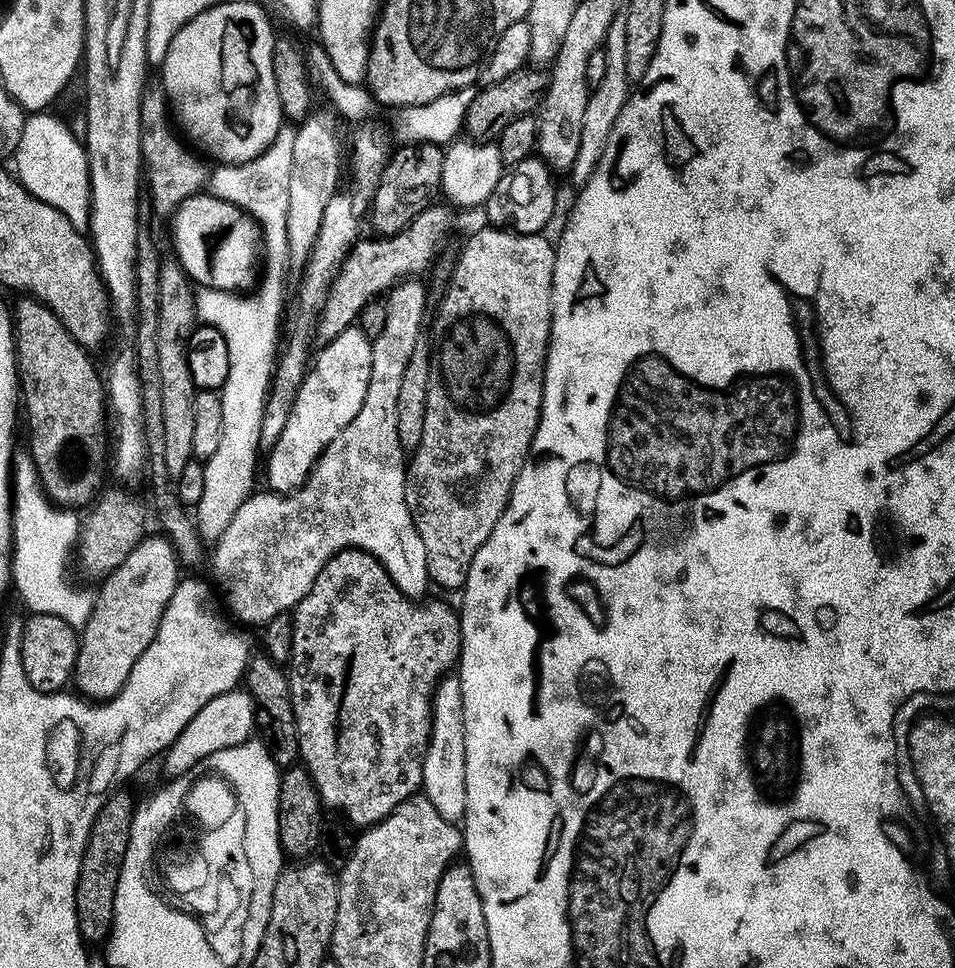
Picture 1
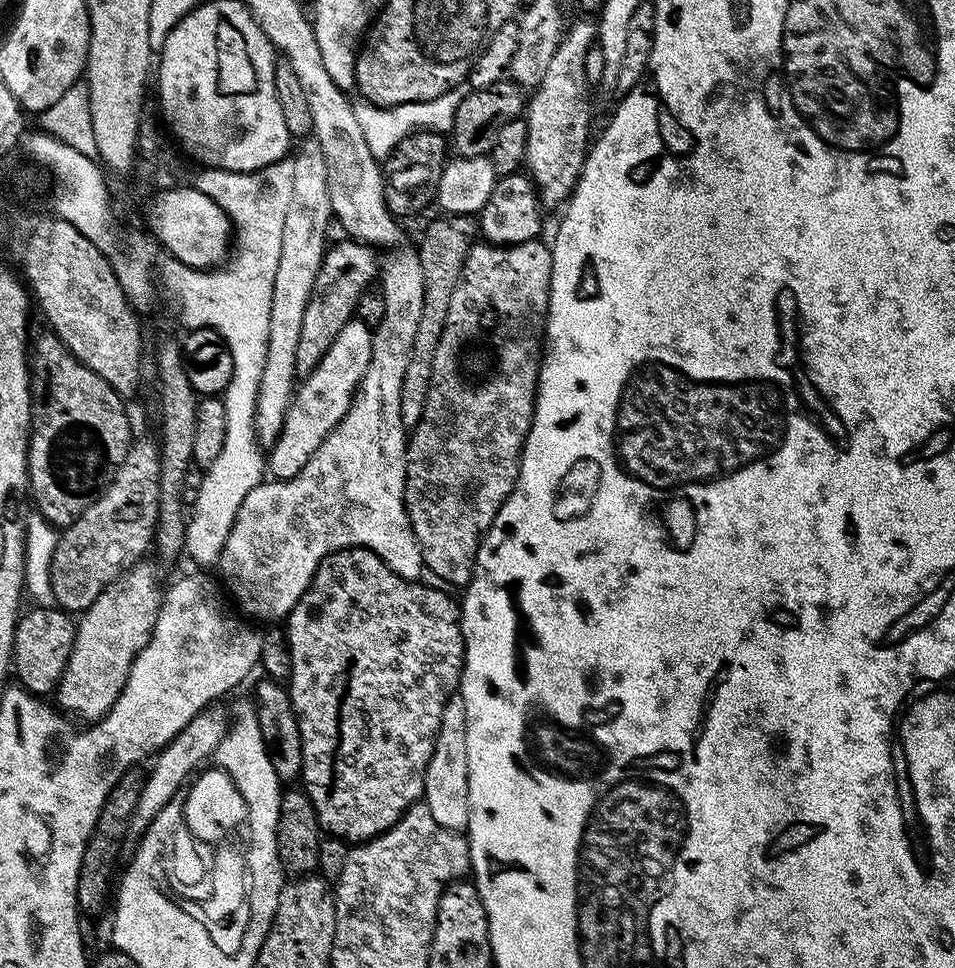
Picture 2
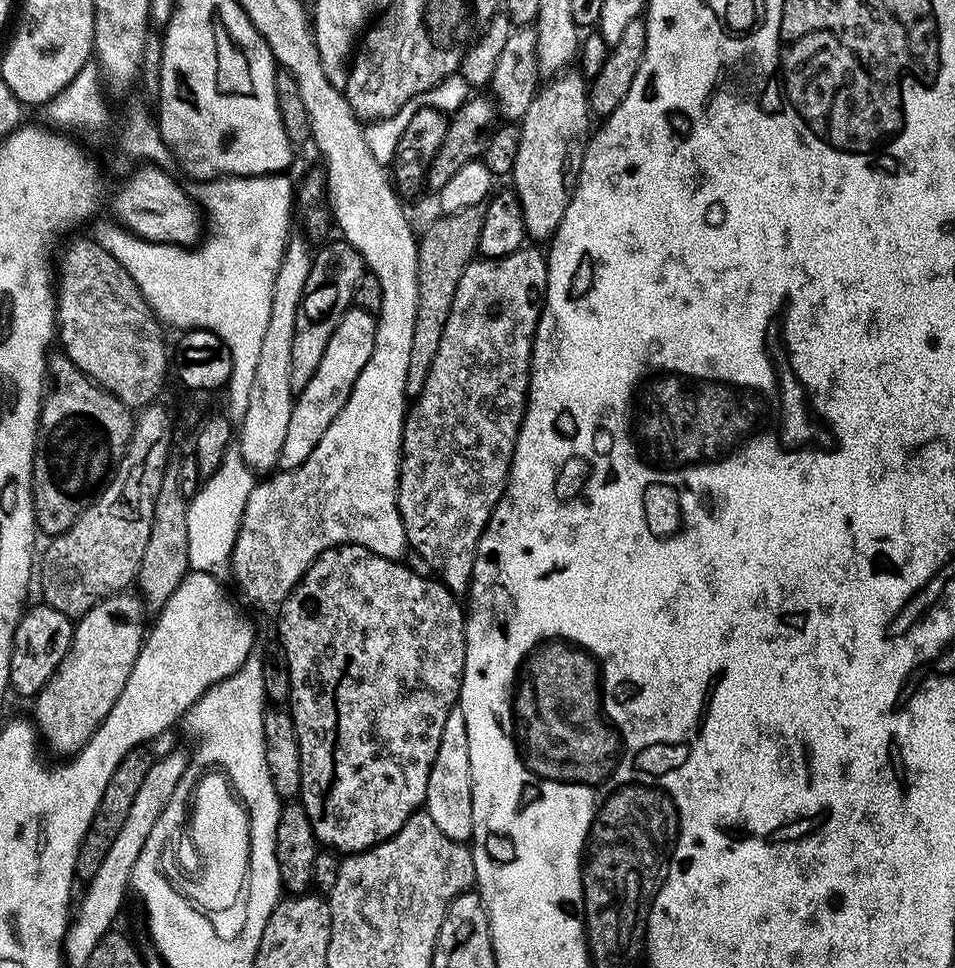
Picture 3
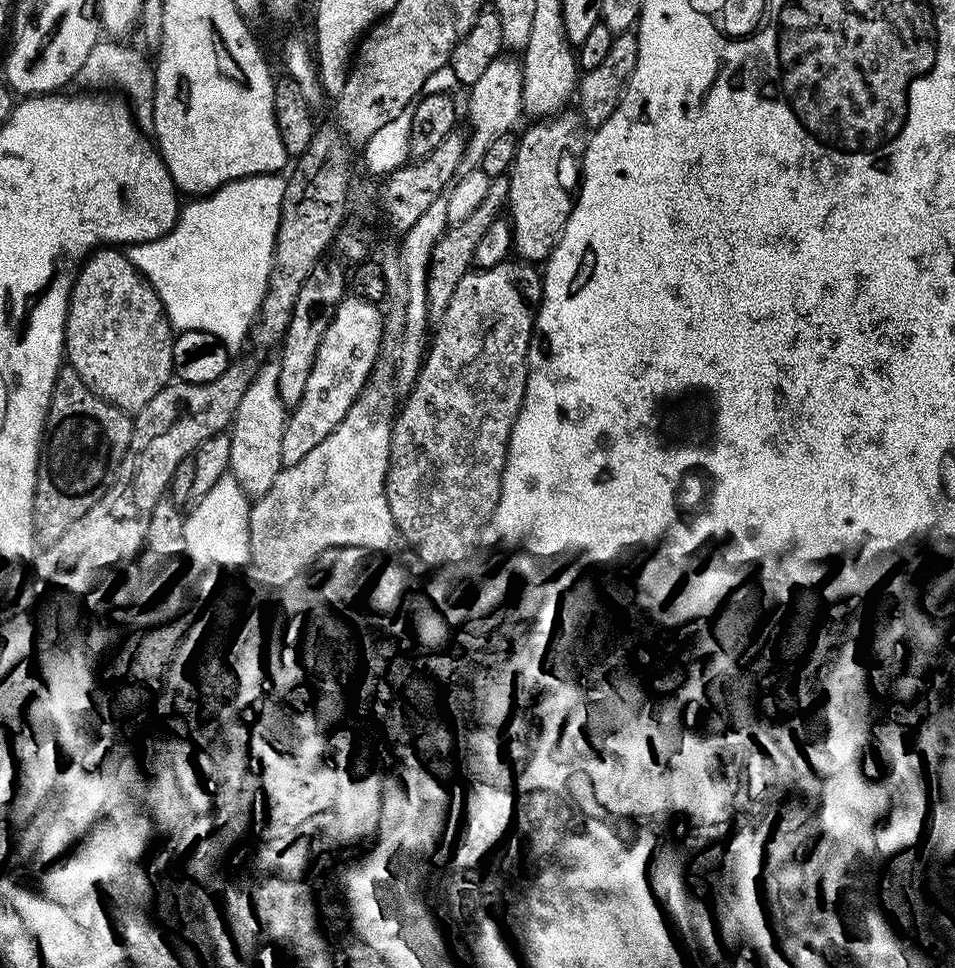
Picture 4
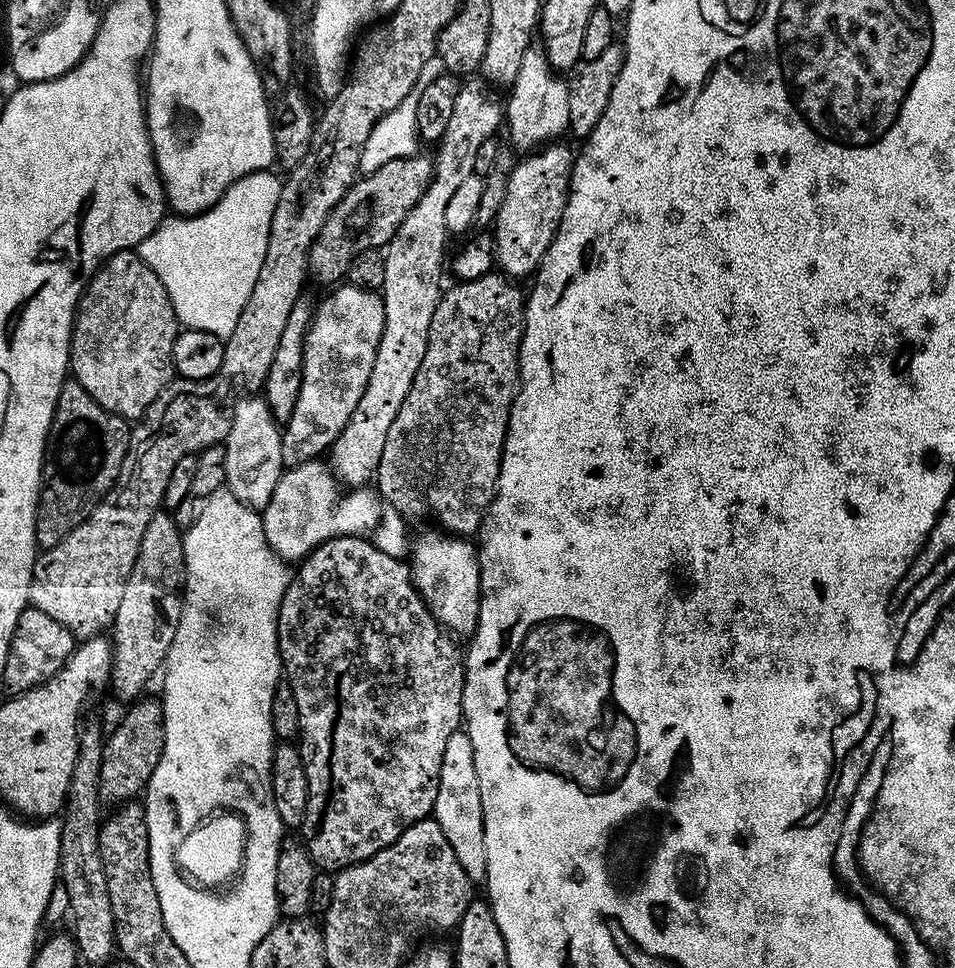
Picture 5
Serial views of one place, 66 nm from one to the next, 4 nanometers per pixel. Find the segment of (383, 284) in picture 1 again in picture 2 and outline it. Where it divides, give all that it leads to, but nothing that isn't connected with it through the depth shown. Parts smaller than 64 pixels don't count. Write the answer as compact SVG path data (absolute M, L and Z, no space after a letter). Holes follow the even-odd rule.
M343 239L325 251L322 266L310 290L310 302L306 302L306 310L302 313L302 331L298 337L296 359L296 374L300 378L310 375L318 366L318 362L322 362L326 350L334 346L334 338L338 338L342 326L346 326L346 322L356 316L359 296L373 287L378 276L377 249L361 244L358 240Z

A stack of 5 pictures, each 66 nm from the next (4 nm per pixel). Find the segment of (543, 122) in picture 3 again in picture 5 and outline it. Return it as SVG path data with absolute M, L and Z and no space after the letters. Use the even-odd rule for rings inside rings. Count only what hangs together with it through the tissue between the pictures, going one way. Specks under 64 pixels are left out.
M553 142L537 148L535 152L527 153L510 174L506 198L502 198L502 206L498 206L498 214L494 221L494 264L503 275L509 278L531 277L540 267L546 250L550 250L550 242L556 236L564 208L568 204L568 185L572 182L573 163L573 149L568 149L564 142Z

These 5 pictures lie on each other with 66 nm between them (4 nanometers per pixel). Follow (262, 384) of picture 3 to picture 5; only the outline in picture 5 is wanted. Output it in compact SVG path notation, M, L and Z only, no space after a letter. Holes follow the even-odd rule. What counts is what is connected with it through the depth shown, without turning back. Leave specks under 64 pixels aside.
M249 394L236 403L230 434L222 442L226 450L224 483L234 498L247 508L264 509L270 502L270 494L274 494L274 486L278 486L280 475L286 471L281 435L281 425L276 423L263 395Z

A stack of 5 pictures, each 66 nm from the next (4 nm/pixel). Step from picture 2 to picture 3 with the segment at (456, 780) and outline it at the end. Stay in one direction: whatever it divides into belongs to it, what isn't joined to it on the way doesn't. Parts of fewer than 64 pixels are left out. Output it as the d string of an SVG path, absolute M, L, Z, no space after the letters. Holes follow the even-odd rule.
M459 706L446 714L446 726L442 730L442 742L438 742L438 754L434 754L434 766L430 770L426 790L426 810L434 818L438 830L446 838L461 842L471 841L474 818L472 817L472 775L470 774L470 738L466 734L466 718Z

